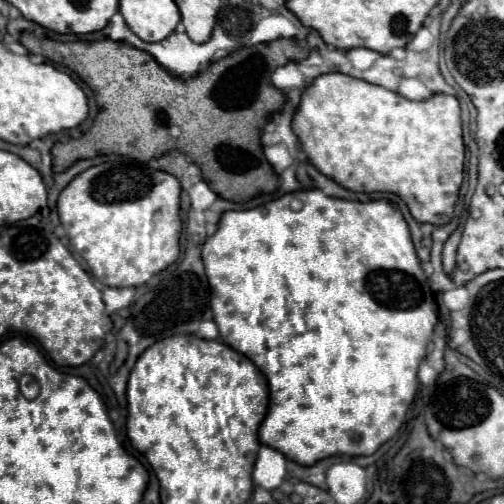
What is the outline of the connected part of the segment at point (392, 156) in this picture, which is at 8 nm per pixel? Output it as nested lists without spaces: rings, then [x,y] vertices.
[[[325,73],[305,87],[291,127],[317,171],[337,181],[345,189],[359,193],[395,193],[407,203],[417,223],[445,225],[451,219],[459,197],[459,187],[463,183],[465,163],[461,111],[459,101],[453,95],[435,93],[425,101],[409,101],[399,93],[373,83],[343,73]]]

